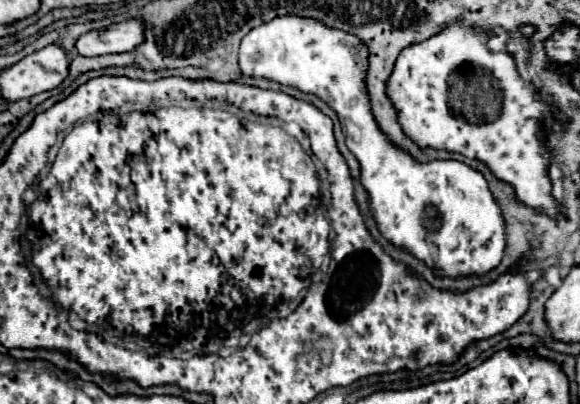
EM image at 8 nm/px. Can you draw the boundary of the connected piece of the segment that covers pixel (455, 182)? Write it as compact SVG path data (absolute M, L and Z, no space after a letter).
M280 16L274 18L272 22L266 22L250 30L250 34L246 34L240 44L240 54L238 54L238 66L244 76L274 80L278 84L298 88L304 94L314 94L338 114L342 132L346 136L346 146L360 162L360 182L368 194L376 226L390 244L394 244L400 250L408 250L428 268L434 268L436 276L466 278L466 276L488 274L500 264L506 244L504 220L498 204L494 204L494 198L490 196L488 182L480 172L472 170L470 166L458 160L446 160L446 162L434 160L428 164L418 164L416 160L410 158L410 154L396 148L382 132L378 132L376 120L370 112L370 100L364 84L366 64L368 64L366 46L356 36L350 36L342 30L334 30L326 24L318 24L318 20L306 20L298 16Z

